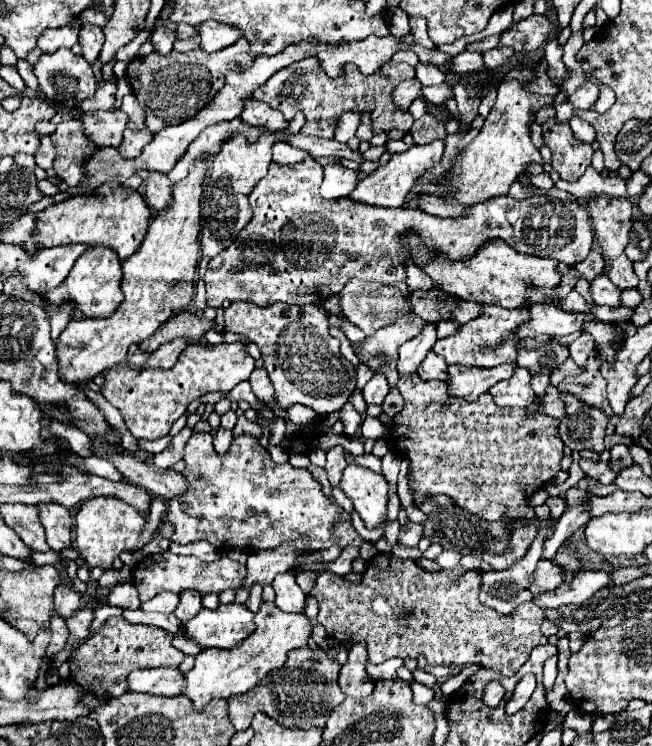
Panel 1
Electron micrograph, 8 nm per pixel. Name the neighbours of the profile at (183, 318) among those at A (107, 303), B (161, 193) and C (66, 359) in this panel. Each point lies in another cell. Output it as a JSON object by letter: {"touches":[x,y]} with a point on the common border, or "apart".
{"A":"apart","B":"apart","C":{"touches":[160,326]}}

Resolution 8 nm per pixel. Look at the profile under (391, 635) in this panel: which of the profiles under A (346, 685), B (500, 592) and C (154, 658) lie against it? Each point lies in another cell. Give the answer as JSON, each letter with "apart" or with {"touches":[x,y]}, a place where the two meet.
{"A":{"touches":[365,645]},"B":{"touches":[493,608]},"C":"apart"}

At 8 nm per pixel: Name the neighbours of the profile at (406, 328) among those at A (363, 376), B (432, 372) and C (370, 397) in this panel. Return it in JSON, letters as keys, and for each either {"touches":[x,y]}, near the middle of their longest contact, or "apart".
{"A":{"touches":[367,366]},"B":"apart","C":{"touches":[382,374]}}

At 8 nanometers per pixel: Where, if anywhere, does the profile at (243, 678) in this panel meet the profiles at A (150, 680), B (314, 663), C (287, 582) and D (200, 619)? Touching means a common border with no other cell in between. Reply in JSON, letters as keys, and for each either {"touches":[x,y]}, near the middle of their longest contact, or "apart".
{"A":{"touches":[185,684]},"B":{"touches":[268,673]},"C":{"touches":[285,610]},"D":{"touches":[237,644]}}

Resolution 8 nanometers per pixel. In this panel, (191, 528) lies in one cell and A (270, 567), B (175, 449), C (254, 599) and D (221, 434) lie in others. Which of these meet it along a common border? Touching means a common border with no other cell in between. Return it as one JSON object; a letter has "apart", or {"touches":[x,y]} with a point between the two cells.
{"A":{"touches":[277,546]},"B":{"touches":[185,444]},"C":"apart","D":{"touches":[216,450]}}

